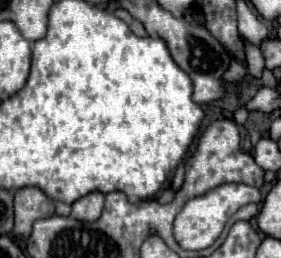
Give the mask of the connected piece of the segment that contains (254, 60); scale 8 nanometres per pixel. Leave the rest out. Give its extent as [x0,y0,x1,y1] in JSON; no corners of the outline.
[244,41,264,77]

